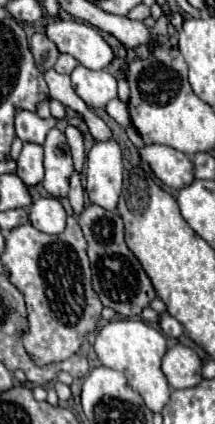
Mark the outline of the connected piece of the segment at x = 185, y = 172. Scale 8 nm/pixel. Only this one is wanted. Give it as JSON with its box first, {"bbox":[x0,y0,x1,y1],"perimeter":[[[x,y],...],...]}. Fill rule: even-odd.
{"bbox":[138,143,194,189],"perimeter":[[[156,143],[140,147],[138,153],[140,153],[140,159],[150,165],[154,175],[164,185],[172,189],[180,189],[192,183],[194,179],[192,163],[184,153],[166,145],[156,145]]]}

